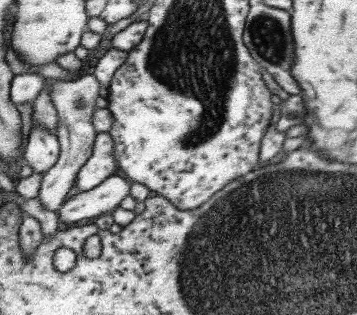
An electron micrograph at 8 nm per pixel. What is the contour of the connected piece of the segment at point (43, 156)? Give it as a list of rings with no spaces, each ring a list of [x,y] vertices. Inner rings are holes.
[[[32,118],[32,129],[28,140],[24,155],[27,164],[35,173],[51,171],[52,166],[55,166],[60,159],[61,144],[58,134],[39,128],[37,123],[33,123]]]

